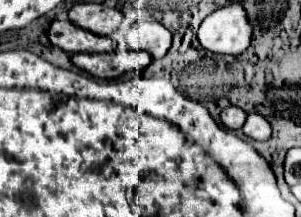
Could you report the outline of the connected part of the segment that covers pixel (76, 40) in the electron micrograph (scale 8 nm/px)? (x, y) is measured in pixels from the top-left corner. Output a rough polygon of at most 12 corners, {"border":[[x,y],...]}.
{"border":[[52,21],[48,39],[66,53],[108,53],[112,39],[70,21]]}

